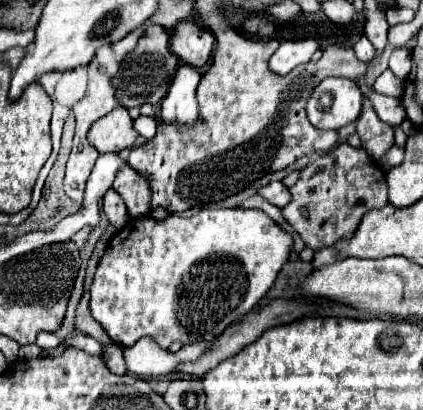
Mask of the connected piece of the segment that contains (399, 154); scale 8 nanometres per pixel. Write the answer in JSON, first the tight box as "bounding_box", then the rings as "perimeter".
{"bounding_box":[382,146,404,170],"perimeter":[[[392,146],[392,148],[386,152],[386,156],[382,158],[382,168],[384,168],[384,170],[390,170],[390,168],[398,166],[402,160],[404,160],[404,150],[398,148],[398,146]]]}

